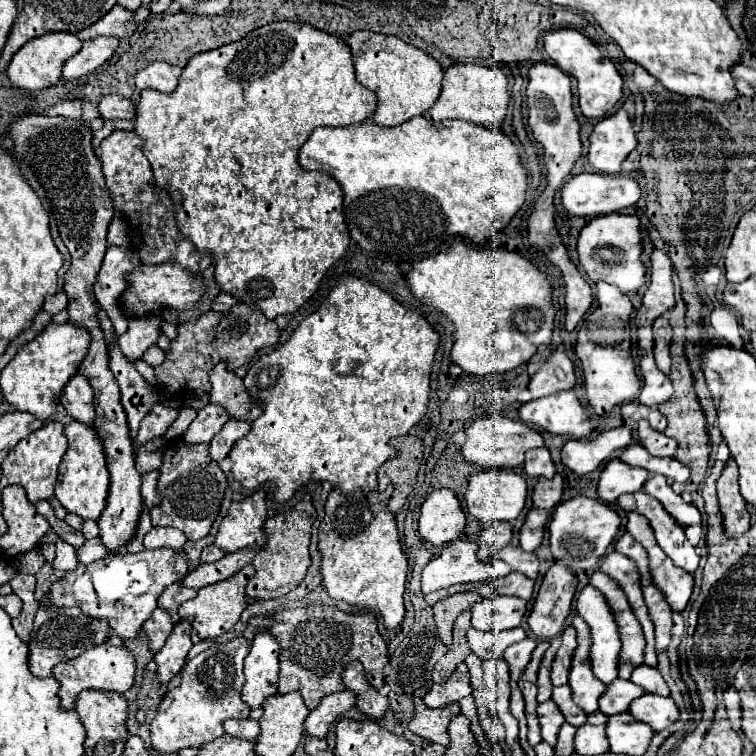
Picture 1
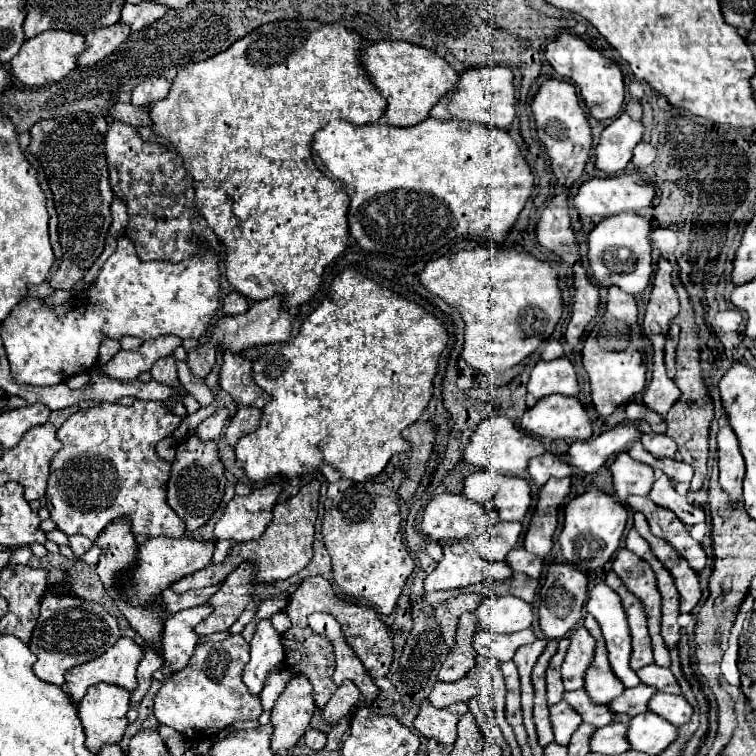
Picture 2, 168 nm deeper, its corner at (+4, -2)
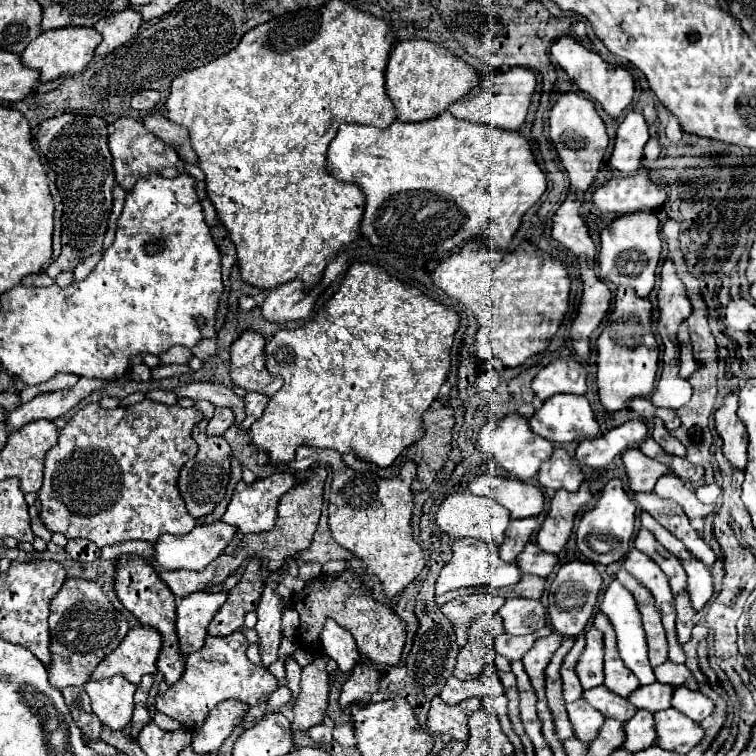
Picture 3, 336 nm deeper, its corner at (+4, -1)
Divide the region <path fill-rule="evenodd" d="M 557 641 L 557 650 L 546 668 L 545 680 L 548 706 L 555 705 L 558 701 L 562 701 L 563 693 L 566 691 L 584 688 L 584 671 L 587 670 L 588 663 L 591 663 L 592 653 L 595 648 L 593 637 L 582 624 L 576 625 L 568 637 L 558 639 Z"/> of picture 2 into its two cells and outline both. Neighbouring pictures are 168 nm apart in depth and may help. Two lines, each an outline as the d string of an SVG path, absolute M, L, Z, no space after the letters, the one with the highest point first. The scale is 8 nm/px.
M582 624L576 625L568 635L569 646L561 666L561 679L565 691L584 688L584 671L591 663L595 641Z
M569 637L558 639L557 650L546 668L546 699L548 706L562 701L565 687L561 679L561 666L569 646Z

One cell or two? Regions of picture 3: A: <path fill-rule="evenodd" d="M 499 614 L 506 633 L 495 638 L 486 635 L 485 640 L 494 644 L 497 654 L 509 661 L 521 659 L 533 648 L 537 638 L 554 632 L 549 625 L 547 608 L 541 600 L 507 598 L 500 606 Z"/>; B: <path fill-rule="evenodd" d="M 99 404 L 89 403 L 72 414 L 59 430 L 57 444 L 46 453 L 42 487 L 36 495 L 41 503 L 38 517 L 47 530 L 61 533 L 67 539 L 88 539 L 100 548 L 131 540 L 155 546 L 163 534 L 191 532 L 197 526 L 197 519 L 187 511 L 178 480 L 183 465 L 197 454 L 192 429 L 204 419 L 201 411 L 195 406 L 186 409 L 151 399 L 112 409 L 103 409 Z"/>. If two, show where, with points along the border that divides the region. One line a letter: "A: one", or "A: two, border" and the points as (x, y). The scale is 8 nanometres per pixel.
A: two, border (548, 625), (528, 634), (513, 635), (506, 632)
B: one

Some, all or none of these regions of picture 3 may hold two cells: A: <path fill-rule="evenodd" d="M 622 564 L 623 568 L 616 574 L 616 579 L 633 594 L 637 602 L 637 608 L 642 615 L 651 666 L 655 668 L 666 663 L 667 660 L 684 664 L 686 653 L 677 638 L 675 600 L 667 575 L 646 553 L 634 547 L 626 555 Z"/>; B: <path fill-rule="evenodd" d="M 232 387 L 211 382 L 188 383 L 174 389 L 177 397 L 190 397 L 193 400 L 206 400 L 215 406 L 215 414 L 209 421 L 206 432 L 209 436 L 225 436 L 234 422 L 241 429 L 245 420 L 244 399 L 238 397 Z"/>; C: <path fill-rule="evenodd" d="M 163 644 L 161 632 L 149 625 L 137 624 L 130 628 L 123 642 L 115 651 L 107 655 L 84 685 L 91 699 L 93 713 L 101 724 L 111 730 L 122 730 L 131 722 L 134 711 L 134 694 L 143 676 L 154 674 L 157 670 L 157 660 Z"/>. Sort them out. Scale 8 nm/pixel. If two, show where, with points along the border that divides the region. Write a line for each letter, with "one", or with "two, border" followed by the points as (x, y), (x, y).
A: two, border (623, 568), (630, 572), (654, 598), (654, 603), (661, 614), (669, 659)
B: two, border (215, 406), (223, 405), (228, 407), (232, 411), (235, 421)
C: two, border (90, 680), (121, 674), (137, 685)

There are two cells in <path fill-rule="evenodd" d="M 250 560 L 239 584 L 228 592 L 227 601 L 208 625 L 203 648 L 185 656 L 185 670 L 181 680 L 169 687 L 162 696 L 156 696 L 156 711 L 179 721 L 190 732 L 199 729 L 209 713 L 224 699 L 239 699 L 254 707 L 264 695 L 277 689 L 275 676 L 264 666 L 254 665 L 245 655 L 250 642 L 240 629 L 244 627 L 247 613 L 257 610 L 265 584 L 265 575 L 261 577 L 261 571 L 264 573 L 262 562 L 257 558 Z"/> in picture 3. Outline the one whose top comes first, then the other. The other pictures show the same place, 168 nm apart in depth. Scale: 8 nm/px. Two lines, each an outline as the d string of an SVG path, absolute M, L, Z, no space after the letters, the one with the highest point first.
M257 558L250 560L239 584L228 592L227 601L208 625L209 635L228 637L244 627L247 613L257 610L263 594L265 575L261 577L261 571L264 573L262 562Z
M237 630L228 637L207 634L203 648L185 656L185 670L180 681L169 687L162 696L156 696L155 708L174 721L179 721L190 732L199 729L209 713L224 699L239 699L254 707L264 695L277 689L275 676L264 668L254 665L245 651L250 642Z

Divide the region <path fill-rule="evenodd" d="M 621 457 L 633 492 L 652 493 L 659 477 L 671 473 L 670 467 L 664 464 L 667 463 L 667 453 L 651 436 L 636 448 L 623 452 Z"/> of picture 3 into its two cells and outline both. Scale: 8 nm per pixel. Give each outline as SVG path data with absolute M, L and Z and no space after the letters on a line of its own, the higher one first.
M651 436L642 442L642 444L638 444L637 448L640 449L647 457L651 459L660 460L660 462L667 463L667 453L664 452L657 442L655 442Z
M637 447L626 450L621 457L629 488L633 492L652 493L659 477L671 473L670 467L664 462L647 457Z

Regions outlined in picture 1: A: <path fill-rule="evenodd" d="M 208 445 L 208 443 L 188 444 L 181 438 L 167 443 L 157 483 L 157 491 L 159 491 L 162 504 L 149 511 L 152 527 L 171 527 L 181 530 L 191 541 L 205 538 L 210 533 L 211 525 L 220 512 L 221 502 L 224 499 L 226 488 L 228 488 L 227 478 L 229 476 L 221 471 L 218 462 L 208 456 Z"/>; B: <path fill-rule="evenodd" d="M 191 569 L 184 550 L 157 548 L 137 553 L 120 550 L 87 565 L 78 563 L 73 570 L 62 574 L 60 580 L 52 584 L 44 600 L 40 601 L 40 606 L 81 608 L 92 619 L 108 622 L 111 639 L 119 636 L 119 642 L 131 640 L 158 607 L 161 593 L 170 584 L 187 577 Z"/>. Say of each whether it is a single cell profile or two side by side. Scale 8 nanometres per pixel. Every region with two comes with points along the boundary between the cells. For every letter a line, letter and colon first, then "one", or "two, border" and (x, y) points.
A: one
B: one

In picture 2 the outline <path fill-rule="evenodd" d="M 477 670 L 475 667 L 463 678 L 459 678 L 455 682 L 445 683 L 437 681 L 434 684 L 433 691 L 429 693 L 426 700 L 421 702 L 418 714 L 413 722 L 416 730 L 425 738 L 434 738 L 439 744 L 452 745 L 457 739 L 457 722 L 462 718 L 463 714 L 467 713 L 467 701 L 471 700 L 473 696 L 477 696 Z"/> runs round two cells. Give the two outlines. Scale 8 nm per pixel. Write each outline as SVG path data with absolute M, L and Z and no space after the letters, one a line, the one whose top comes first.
M474 667L455 682L437 681L426 699L437 709L448 708L455 703L466 703L473 696L477 696L475 682L477 682L477 670Z
M426 699L421 702L413 726L425 738L452 745L457 739L457 722L467 711L467 703L455 703L448 708L437 709Z

